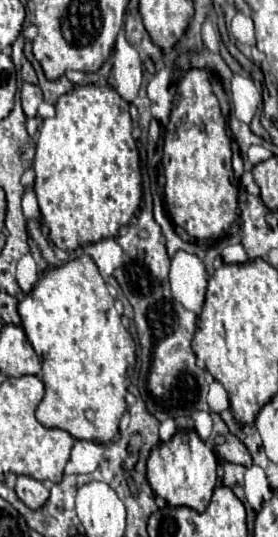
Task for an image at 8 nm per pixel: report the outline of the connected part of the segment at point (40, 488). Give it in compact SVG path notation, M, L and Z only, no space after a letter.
M20 475L16 481L16 495L20 497L20 501L24 501L24 505L28 505L28 509L42 509L50 497L50 491L44 483Z

